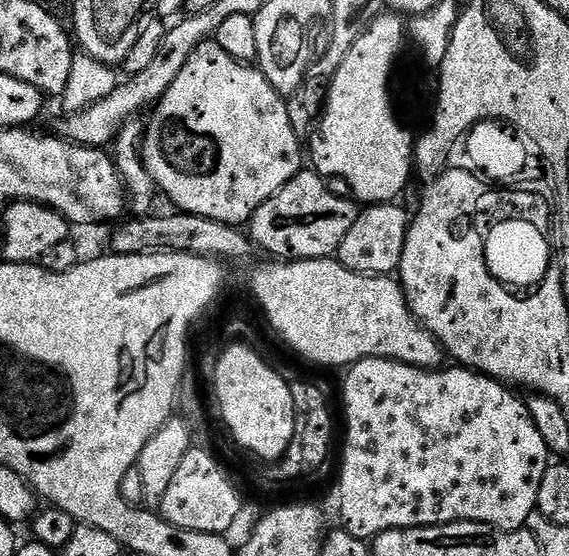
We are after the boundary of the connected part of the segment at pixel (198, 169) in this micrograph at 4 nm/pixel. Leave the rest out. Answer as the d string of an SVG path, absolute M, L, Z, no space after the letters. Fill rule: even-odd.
M206 42L202 46L198 46L194 50L194 54L190 54L190 62L186 62L186 66L182 66L182 74L178 74L178 78L174 78L170 90L166 90L164 97L156 101L150 115L152 115L152 121L149 122L148 128L146 124L142 132L144 168L156 183L157 189L168 195L169 202L177 204L180 207L177 209L181 213L190 216L201 216L207 220L233 226L247 225L258 210L258 206L262 206L262 202L266 202L274 194L278 194L278 190L282 190L282 186L286 186L286 182L293 180L302 171L303 164L300 163L303 160L305 163L306 160L305 153L304 156L300 153L302 140L301 137L297 136L294 126L290 122L285 97L266 79L259 67L252 64L241 64L239 60L230 58L230 54L226 54L226 50L222 50L222 46L218 46L214 42Z

